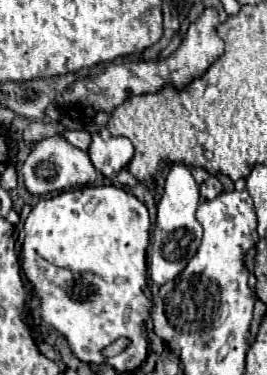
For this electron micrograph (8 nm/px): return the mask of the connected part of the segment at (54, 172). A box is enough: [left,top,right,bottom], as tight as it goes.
[21,134,97,196]

